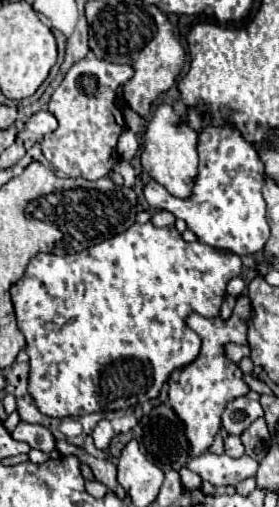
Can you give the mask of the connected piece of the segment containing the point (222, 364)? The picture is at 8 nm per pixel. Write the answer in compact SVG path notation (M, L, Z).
M240 295L236 299L236 307L228 319L222 319L220 315L208 319L198 313L190 313L186 317L186 325L202 339L202 349L200 349L200 355L192 363L170 373L168 401L174 407L174 411L178 413L178 417L186 423L186 435L192 445L192 453L190 453L192 457L204 453L212 445L216 433L222 427L220 415L222 415L226 403L230 403L232 399L242 397L250 391L250 387L242 379L240 367L236 363L232 363L224 353L226 343L238 343L238 345L248 343L246 331L248 331L250 319L252 319L252 301L246 295Z

